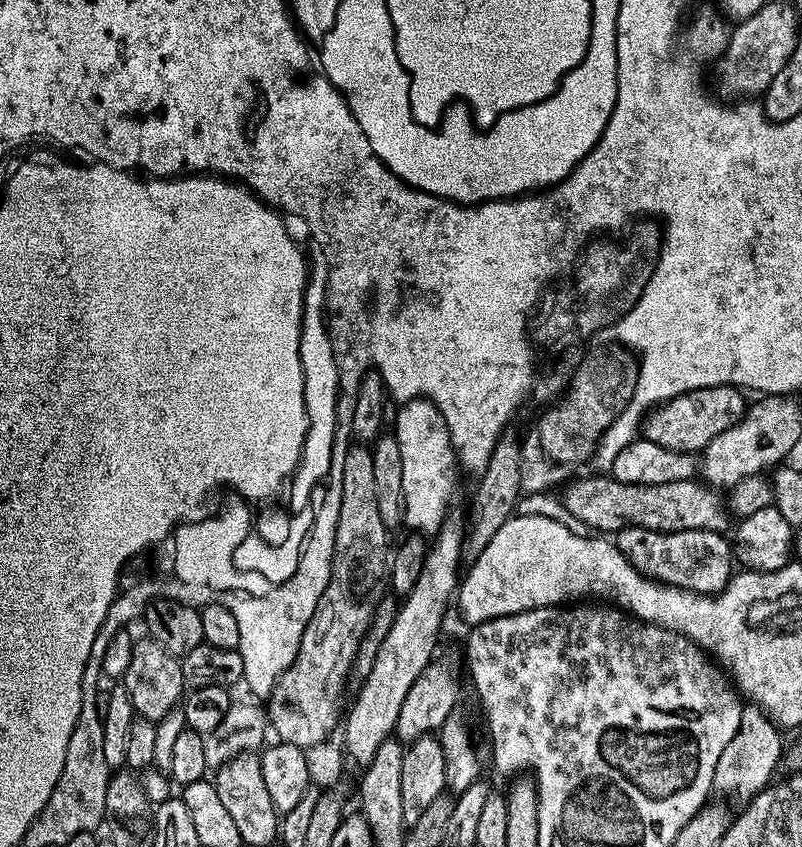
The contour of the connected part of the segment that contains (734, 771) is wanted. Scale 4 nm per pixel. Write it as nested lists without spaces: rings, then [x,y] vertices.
[[[755,706],[741,707],[738,730],[734,738],[730,738],[726,750],[722,750],[721,756],[718,757],[718,766],[714,766],[712,792],[728,802],[747,802],[755,798],[759,792],[763,792],[773,783],[772,775],[776,772],[776,764],[778,768],[782,760],[780,736],[781,729],[773,724],[768,713]]]

